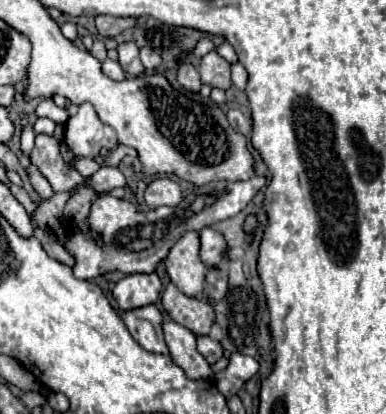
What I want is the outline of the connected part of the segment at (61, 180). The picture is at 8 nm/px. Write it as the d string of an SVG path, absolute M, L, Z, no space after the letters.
M36 134L36 148L30 154L30 162L50 182L54 192L74 190L82 182L82 176L58 154L58 140L48 134Z

